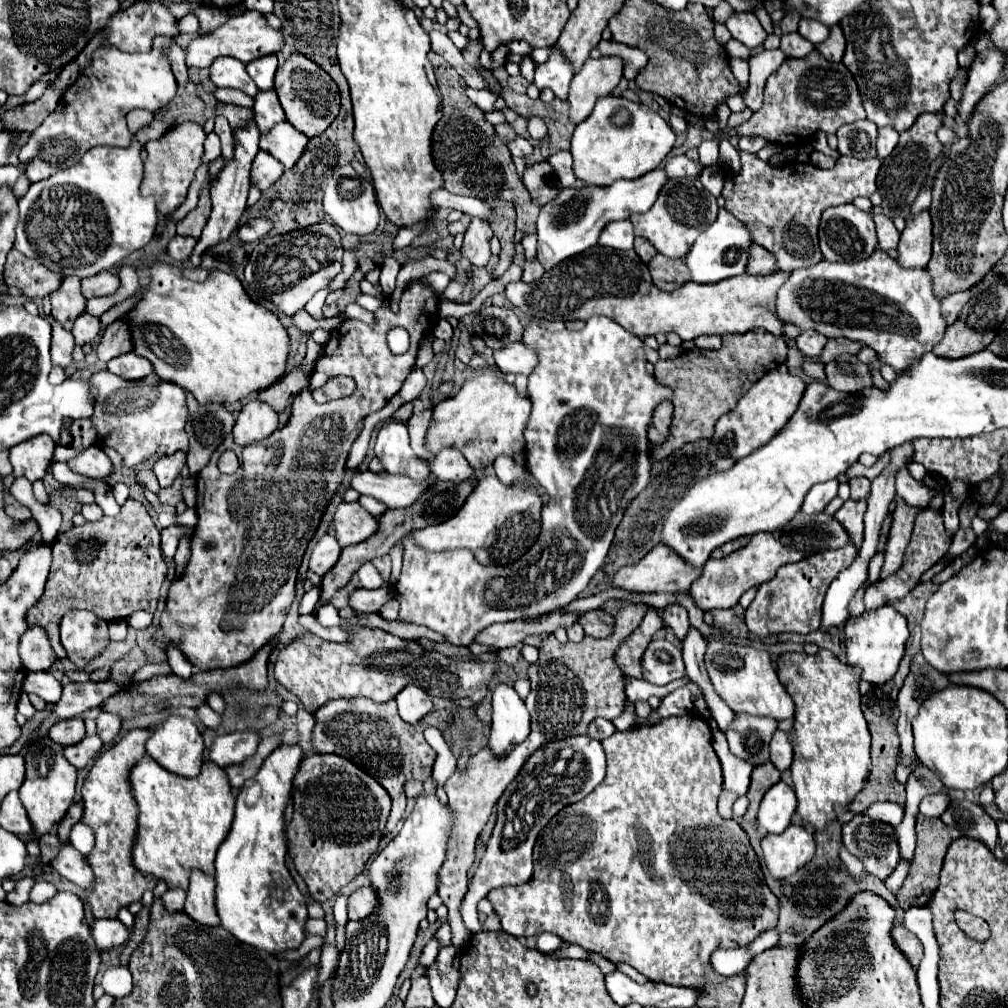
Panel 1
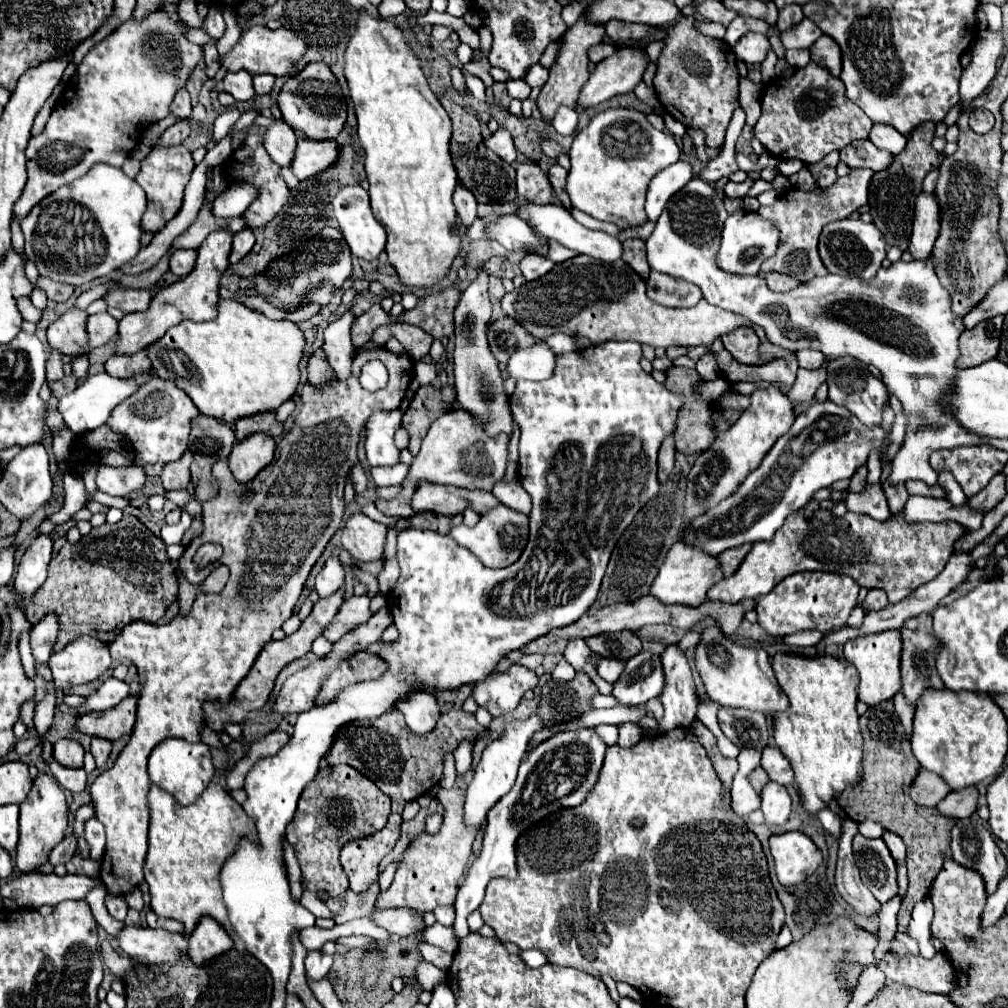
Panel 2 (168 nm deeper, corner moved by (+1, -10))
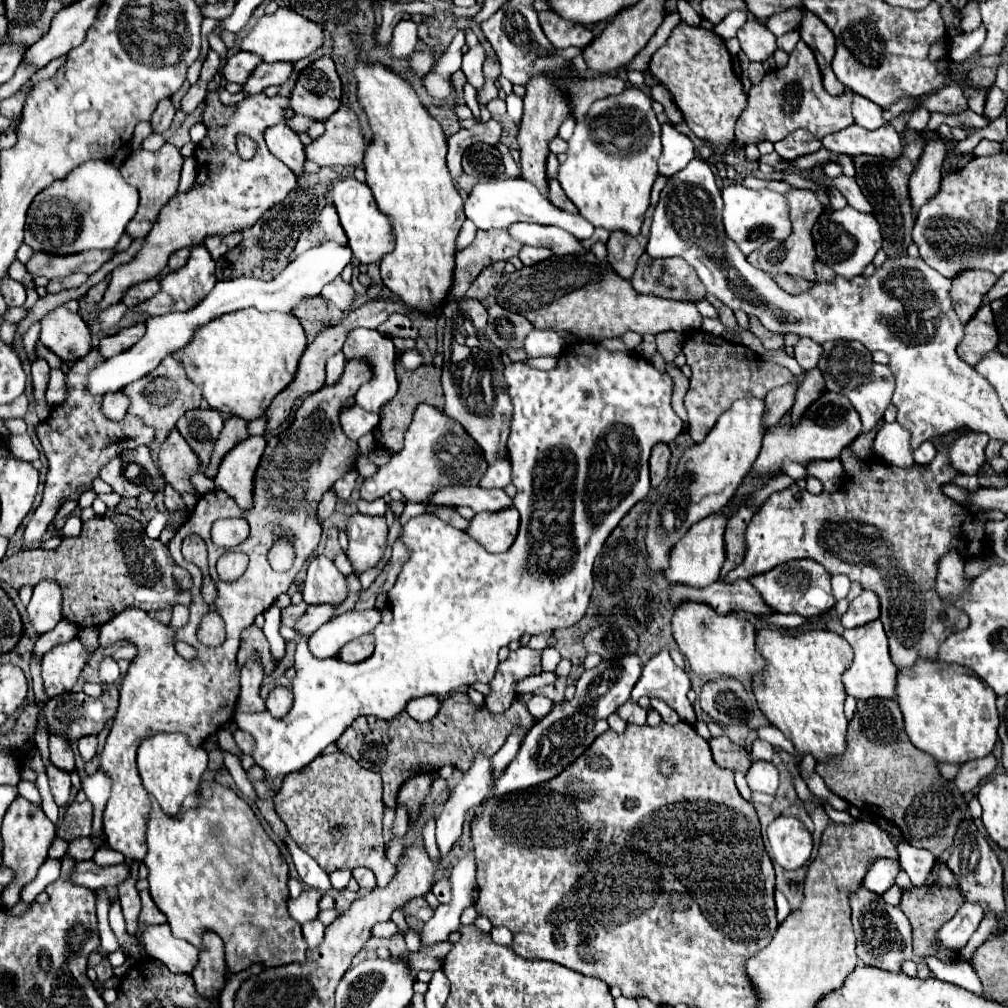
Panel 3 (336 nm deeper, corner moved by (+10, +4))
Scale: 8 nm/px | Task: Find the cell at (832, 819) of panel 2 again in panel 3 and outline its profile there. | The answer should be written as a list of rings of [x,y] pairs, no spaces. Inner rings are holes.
[[[756,739],[752,743],[752,759],[758,761],[772,761],[772,755],[774,755],[774,747],[768,743],[768,741],[762,741],[762,739]]]

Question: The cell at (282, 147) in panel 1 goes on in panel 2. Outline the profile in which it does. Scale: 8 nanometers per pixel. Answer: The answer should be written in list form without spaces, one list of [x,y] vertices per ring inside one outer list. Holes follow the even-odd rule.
[[[335,139],[299,141],[291,169],[299,179],[309,179],[333,167],[337,159],[339,159],[339,143]]]

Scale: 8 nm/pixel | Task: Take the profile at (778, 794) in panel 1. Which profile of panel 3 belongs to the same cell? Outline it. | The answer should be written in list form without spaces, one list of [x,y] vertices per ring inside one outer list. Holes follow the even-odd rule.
[[[754,761],[746,773],[748,785],[752,791],[762,791],[776,795],[778,791],[778,771],[770,761]]]

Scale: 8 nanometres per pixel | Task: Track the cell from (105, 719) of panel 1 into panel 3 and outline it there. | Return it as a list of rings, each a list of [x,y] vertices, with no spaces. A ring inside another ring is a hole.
[[[96,735],[82,737],[78,741],[78,751],[80,751],[80,755],[82,755],[84,761],[90,761],[96,755]]]

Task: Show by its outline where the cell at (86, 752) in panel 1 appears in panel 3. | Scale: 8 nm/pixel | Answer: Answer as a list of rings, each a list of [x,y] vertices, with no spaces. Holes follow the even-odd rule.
[[[48,763],[48,779],[50,779],[50,789],[54,795],[54,801],[58,805],[66,805],[70,799],[70,773],[64,769],[58,769],[56,765]]]

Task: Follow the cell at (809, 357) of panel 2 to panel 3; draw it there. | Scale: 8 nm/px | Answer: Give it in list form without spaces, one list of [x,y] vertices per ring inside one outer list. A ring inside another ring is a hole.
[[[800,337],[798,343],[794,345],[794,357],[796,357],[796,361],[800,363],[800,367],[804,371],[814,369],[818,359],[820,359],[820,355],[822,355],[822,347],[818,343],[810,341],[808,337]]]

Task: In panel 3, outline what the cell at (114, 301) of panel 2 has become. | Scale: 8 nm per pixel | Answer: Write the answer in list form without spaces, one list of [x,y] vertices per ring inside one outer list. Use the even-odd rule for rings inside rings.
[[[154,277],[154,279],[150,279],[150,281],[142,281],[142,283],[132,285],[132,287],[124,293],[122,303],[124,303],[126,307],[132,307],[132,305],[136,305],[136,303],[142,303],[142,301],[154,297],[158,291],[160,291],[160,279]]]

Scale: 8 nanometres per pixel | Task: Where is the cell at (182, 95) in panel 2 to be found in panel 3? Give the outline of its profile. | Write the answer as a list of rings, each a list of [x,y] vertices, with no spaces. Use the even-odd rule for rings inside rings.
[[[162,99],[152,115],[152,127],[154,127],[154,133],[162,133],[170,127],[172,119],[174,119],[174,113],[176,113],[176,107],[172,103],[172,99]]]

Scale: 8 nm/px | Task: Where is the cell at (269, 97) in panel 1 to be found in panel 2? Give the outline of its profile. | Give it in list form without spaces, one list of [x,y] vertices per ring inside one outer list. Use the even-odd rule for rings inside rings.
[[[273,123],[271,127],[267,127],[263,145],[275,163],[279,163],[281,167],[291,167],[297,149],[297,137],[287,123]]]

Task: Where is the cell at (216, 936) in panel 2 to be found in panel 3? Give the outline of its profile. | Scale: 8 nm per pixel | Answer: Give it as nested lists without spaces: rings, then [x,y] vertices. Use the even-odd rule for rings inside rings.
[[[204,931],[202,933],[202,945],[204,945],[204,949],[200,949],[200,953],[198,953],[198,961],[196,961],[196,967],[192,971],[192,979],[196,983],[198,993],[202,993],[206,997],[212,997],[212,995],[218,995],[220,989],[224,987],[224,975],[226,975],[224,943],[218,935],[214,935],[214,931]]]

